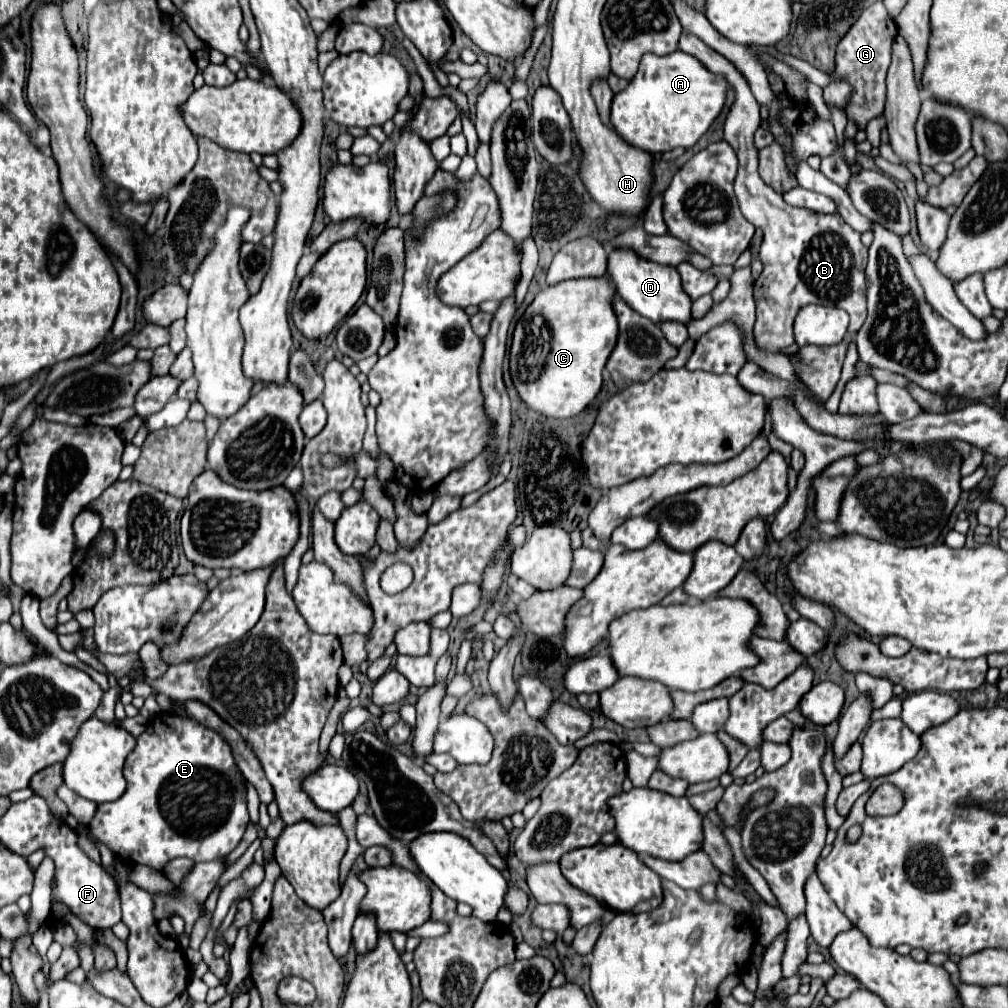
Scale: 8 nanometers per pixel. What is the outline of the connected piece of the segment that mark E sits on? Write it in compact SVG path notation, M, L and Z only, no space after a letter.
M162 713L152 719L146 731L136 739L136 747L126 759L124 777L128 787L122 799L98 805L98 811L88 827L98 841L106 843L112 853L126 863L142 863L160 871L174 857L194 859L194 863L222 859L234 851L250 823L244 777L234 763L228 743L216 731L190 717L182 719Z

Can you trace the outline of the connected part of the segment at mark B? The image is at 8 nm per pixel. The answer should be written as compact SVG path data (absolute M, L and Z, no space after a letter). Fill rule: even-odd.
M682 33L680 49L696 57L708 71L722 73L728 85L734 89L734 103L726 115L724 139L736 151L740 161L738 175L734 181L734 193L742 215L764 229L764 241L760 247L760 261L764 265L762 275L754 281L754 301L756 301L756 323L754 341L758 351L780 355L786 347L794 345L794 317L800 307L808 303L836 305L850 315L848 335L854 335L866 319L866 247L860 235L844 223L838 213L826 215L810 209L790 207L784 203L782 195L766 187L758 175L758 149L752 143L752 135L760 125L760 105L754 99L750 85L742 79L742 73L728 61L722 59L714 49L706 47L696 35Z

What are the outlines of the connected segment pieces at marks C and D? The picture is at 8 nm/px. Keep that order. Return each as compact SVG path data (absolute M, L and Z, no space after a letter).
M570 279L542 289L516 323L510 347L510 379L528 409L568 419L600 391L602 369L616 345L618 323L612 311L614 287L606 279Z
M616 249L608 255L608 273L610 273L620 297L642 317L648 317L654 323L680 321L680 323L688 325L692 321L692 299L682 289L676 267L650 263L646 259L640 259L634 251Z

